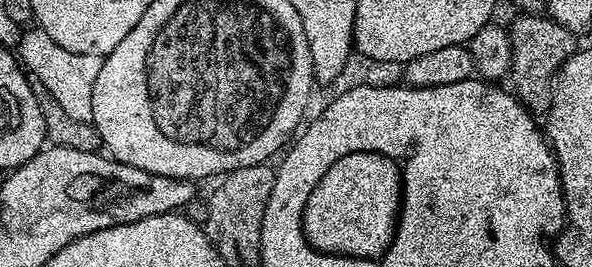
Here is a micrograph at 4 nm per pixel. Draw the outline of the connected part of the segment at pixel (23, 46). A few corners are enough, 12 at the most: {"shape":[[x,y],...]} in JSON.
{"shape":[[48,32],[23,33],[25,69],[68,116],[92,122],[103,55],[68,52]]}

